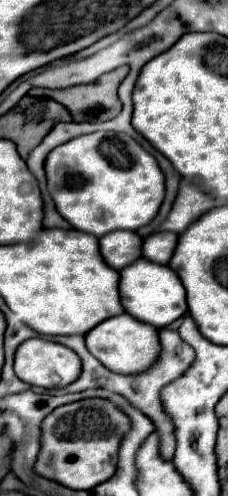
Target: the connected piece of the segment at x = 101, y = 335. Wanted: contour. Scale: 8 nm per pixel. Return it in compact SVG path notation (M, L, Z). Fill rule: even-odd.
M128 313L110 317L108 321L102 321L96 325L96 329L86 333L86 345L88 351L98 359L108 365L114 373L140 373L140 369L148 369L152 361L160 355L160 339L158 331L152 329L152 325L144 325L136 321L134 317L128 317Z

